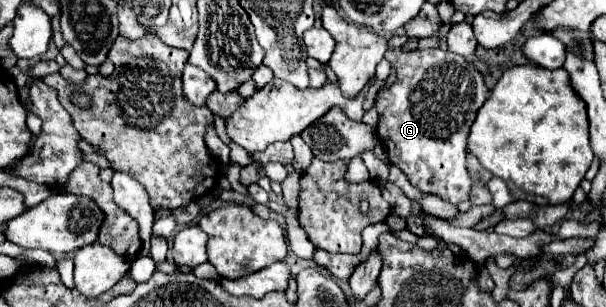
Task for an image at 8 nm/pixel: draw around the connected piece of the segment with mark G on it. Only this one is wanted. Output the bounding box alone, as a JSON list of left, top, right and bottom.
[377,48,489,206]

